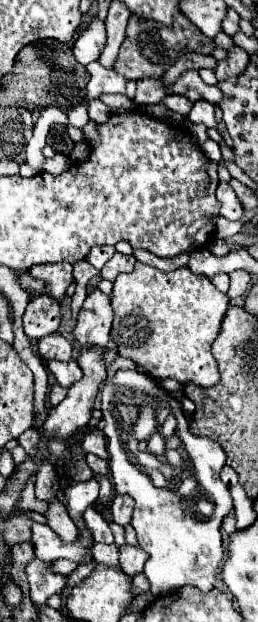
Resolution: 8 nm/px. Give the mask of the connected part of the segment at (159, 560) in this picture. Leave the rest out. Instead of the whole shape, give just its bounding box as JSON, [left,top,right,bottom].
[101,368,233,596]

